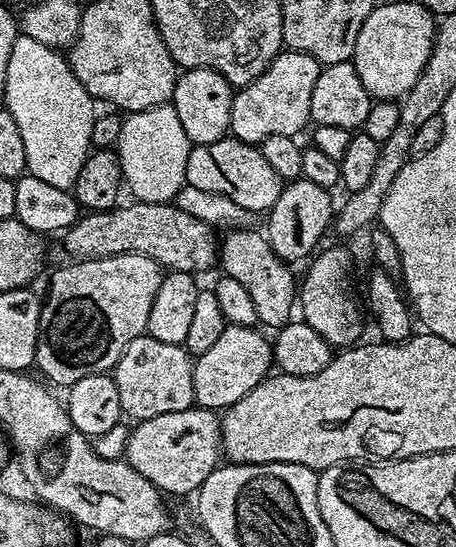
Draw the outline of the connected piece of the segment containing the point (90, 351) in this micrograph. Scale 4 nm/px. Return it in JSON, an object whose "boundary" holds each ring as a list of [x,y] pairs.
{"boundary":[[[139,254],[74,260],[69,264],[71,266],[62,266],[51,276],[50,287],[44,293],[34,357],[37,373],[47,383],[61,388],[76,384],[76,380],[84,380],[84,376],[113,371],[124,348],[146,333],[148,312],[152,312],[152,300],[156,300],[156,292],[164,277],[164,268],[159,262]]]}

